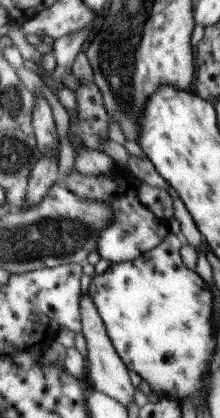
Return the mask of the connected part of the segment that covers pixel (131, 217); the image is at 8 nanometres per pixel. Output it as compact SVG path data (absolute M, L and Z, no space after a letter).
M116 164L116 169L107 176L84 176L79 172L71 172L64 176L68 190L80 198L91 198L107 203L112 211L112 218L106 228L100 231L97 253L111 264L123 263L138 258L158 245L165 238L165 225L157 221L157 216L141 203L136 191L141 181L135 178L125 166Z

